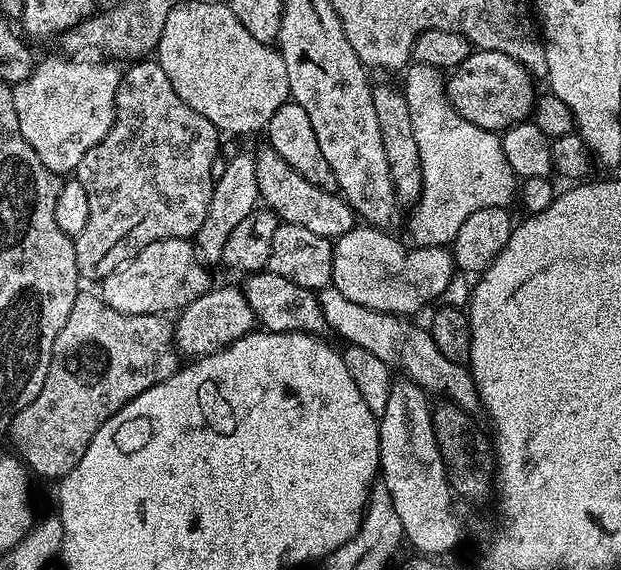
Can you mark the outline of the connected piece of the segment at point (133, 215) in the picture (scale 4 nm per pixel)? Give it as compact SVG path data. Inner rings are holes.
M147 57L142 61L132 62L128 67L131 68L122 72L119 81L115 98L115 120L109 133L100 143L93 145L93 149L89 149L89 153L85 153L85 157L81 157L78 167L73 172L74 178L81 181L81 186L84 187L85 193L89 197L89 221L85 221L85 229L81 229L81 233L74 236L77 269L84 280L102 281L106 275L119 270L124 263L128 263L137 253L141 253L141 249L145 249L145 245L158 239L191 239L194 237L201 229L201 221L205 221L205 213L209 213L209 201L213 197L215 188L213 172L216 170L215 159L217 160L217 156L220 154L221 133L212 123L205 121L205 117L201 117L201 113L189 109L189 105L185 105L185 101L181 101L181 97L177 97L177 89L173 89L173 85L169 85L169 77L165 77L165 69L161 69L161 65L154 58Z

